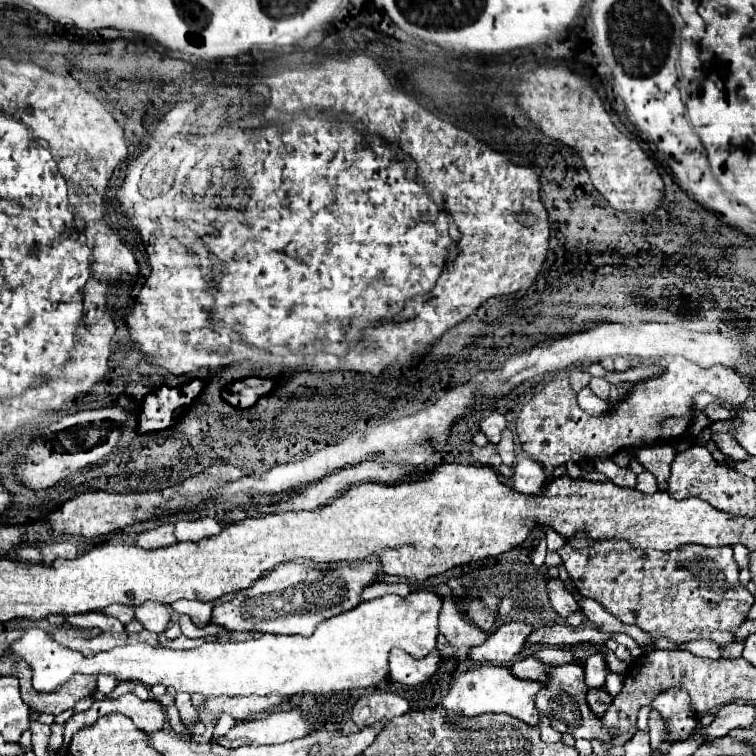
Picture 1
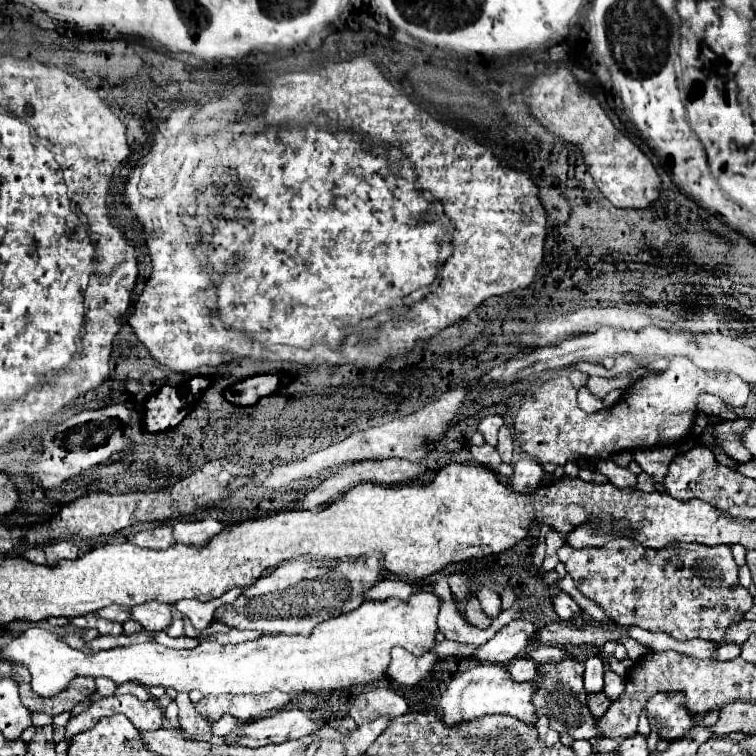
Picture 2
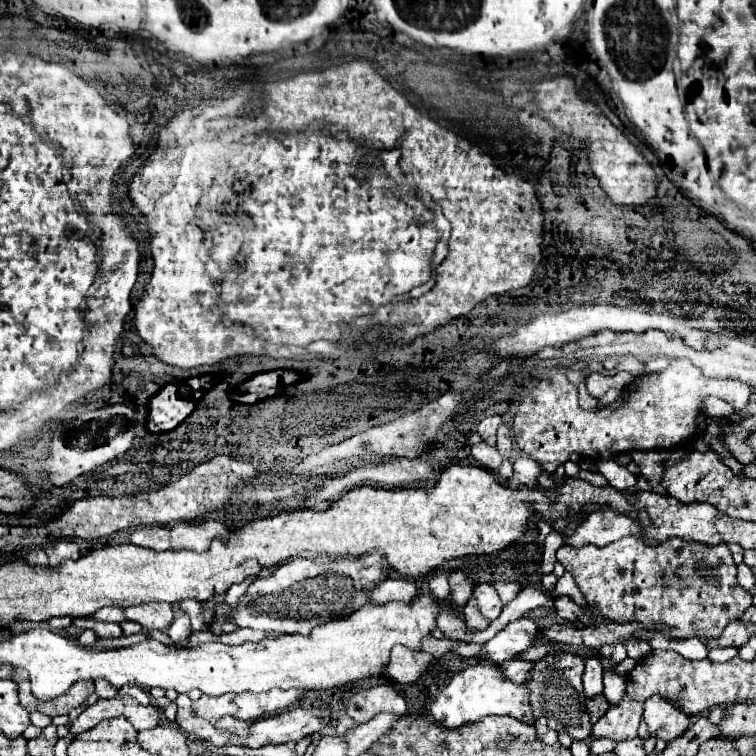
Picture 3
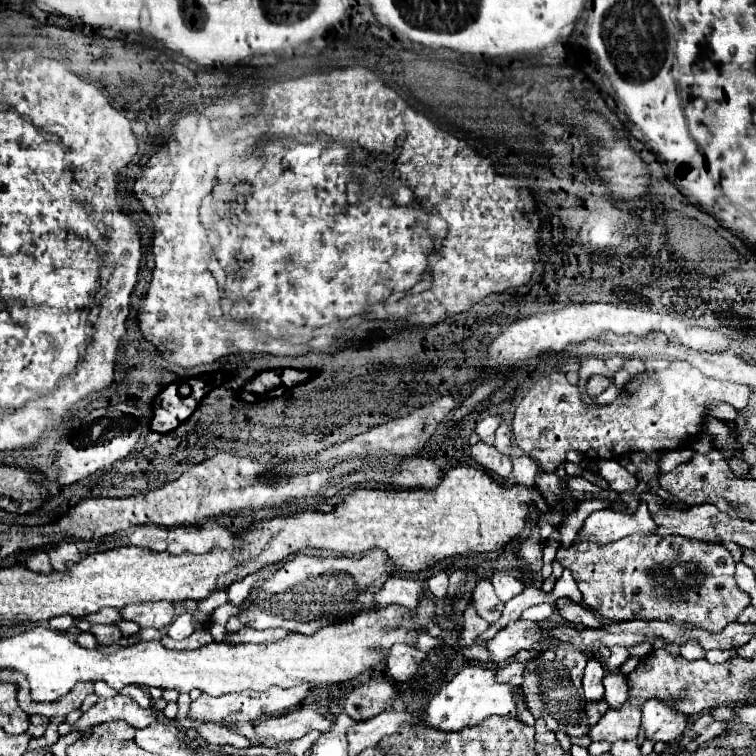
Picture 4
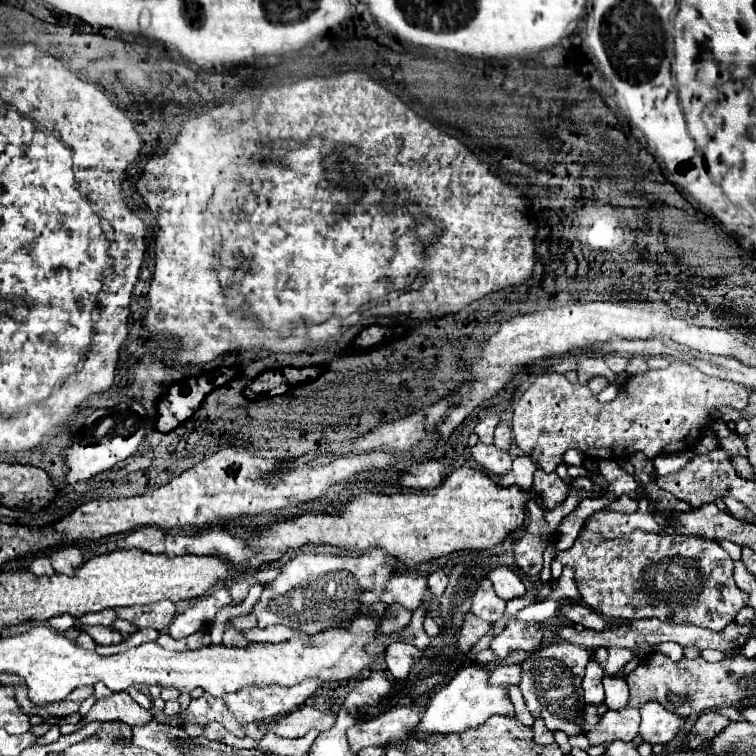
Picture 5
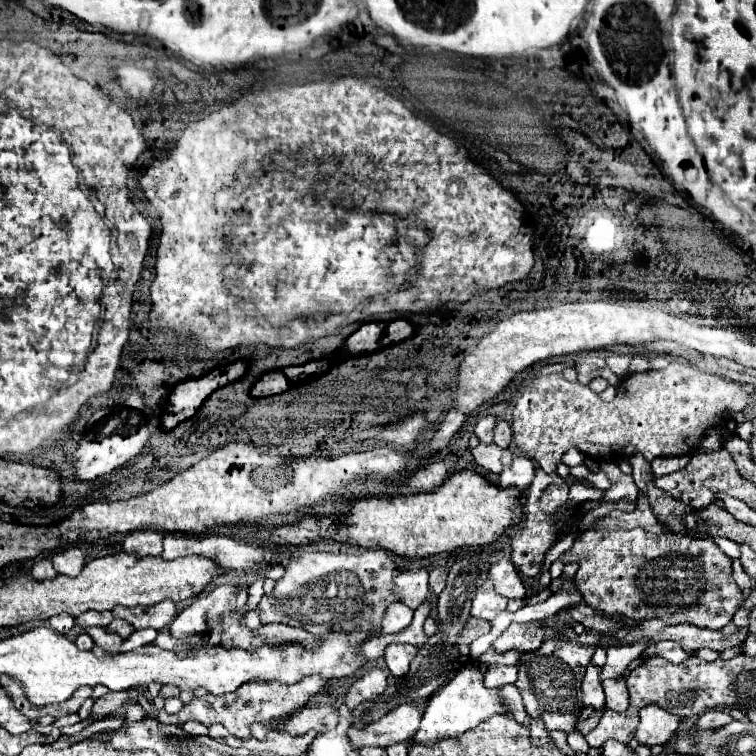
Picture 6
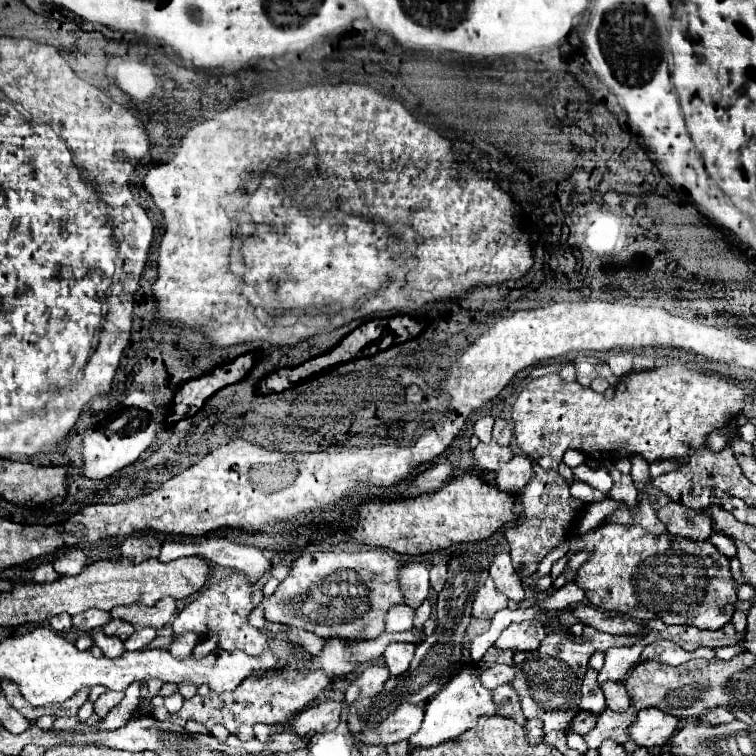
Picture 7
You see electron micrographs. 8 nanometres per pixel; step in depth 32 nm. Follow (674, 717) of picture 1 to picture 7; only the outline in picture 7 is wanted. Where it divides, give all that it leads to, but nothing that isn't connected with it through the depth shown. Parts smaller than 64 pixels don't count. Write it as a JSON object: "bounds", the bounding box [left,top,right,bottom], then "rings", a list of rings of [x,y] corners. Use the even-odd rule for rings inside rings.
{"bounds":[630,708,678,746],"rings":[[[644,708],[638,712],[638,722],[630,728],[630,740],[638,746],[664,746],[676,732],[678,718],[660,708]]]}

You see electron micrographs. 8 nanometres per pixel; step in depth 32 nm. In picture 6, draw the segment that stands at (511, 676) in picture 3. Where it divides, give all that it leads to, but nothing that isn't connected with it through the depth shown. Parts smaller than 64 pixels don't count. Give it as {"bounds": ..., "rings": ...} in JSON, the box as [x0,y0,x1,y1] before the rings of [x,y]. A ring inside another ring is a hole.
{"bounds":[486,666,518,688],"rings":[[[490,666],[486,670],[486,684],[488,684],[488,688],[514,684],[516,680],[518,680],[518,668],[516,666]]]}

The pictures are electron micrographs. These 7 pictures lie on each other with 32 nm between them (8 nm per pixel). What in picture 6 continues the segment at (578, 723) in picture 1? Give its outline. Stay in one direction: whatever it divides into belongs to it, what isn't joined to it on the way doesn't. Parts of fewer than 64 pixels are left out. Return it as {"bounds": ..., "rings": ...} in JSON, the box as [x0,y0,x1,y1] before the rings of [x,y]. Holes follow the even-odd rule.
{"bounds":[516,636,596,734],"rings":[[[556,636],[556,638],[548,638],[536,652],[528,652],[520,658],[518,662],[518,672],[520,672],[520,680],[516,682],[522,698],[524,698],[524,708],[532,718],[542,718],[546,724],[546,730],[562,730],[566,734],[576,732],[576,724],[582,712],[582,700],[580,700],[580,684],[586,672],[586,666],[592,660],[596,646],[580,646],[580,644],[572,644],[570,640],[566,640],[564,636]]]}

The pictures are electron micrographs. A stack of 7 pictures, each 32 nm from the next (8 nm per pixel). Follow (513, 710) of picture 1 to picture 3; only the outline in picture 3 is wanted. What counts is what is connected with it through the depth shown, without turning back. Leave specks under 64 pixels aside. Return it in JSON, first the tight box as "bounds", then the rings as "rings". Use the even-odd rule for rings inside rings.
{"bounds":[430,662,534,728],"rings":[[[484,662],[458,672],[430,706],[430,714],[434,716],[434,720],[444,728],[460,728],[468,722],[482,720],[484,716],[490,714],[508,714],[524,722],[534,720],[530,700],[528,700],[530,698],[528,686],[506,680],[500,670],[502,670],[500,666]]]}

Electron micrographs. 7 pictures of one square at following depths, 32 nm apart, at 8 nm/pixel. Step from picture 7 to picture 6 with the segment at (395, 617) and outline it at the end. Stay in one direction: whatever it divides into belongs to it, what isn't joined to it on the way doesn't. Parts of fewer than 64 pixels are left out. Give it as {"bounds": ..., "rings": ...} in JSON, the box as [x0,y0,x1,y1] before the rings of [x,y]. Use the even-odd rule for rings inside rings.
{"bounds":[382,602,412,630],"rings":[[[394,602],[388,606],[384,620],[382,620],[382,628],[384,630],[404,630],[406,626],[410,626],[412,622],[412,610],[400,602]]]}

